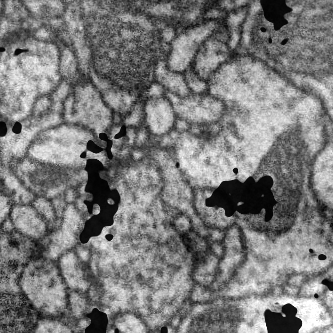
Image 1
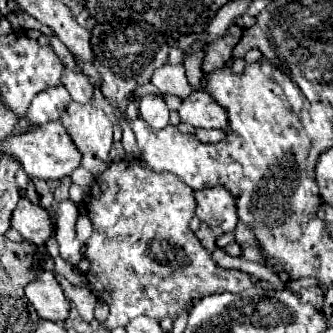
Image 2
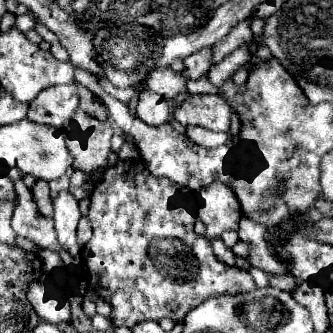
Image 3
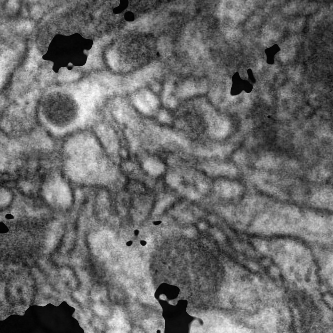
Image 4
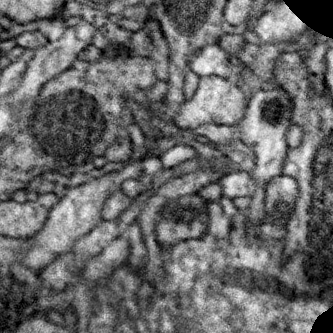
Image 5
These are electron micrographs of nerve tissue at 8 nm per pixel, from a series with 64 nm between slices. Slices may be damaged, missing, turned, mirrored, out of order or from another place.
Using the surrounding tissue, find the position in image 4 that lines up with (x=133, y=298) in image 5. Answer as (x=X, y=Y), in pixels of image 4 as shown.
(x=294, y=120)

